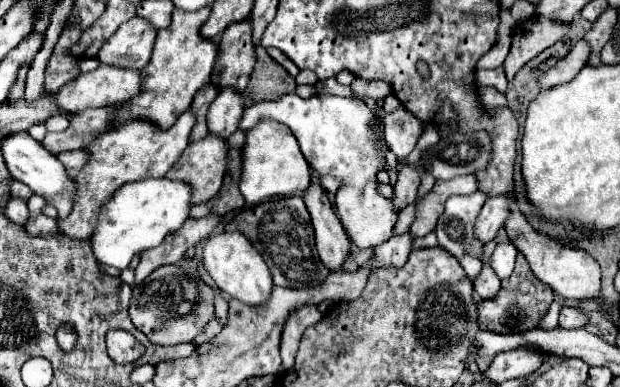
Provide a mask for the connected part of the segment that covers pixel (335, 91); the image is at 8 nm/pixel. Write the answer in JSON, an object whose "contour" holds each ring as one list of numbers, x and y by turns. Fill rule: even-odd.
{"contour":[[331,77,322,82,318,81,315,85,315,88,317,94,354,97,351,87,338,84,335,77]]}

